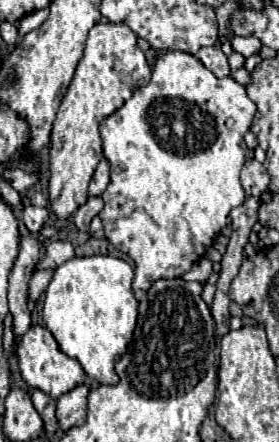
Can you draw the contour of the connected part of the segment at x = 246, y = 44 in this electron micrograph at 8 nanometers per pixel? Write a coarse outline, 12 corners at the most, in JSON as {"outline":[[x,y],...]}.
{"outline":[[231,38],[235,52],[247,56],[259,52],[255,38]]}

